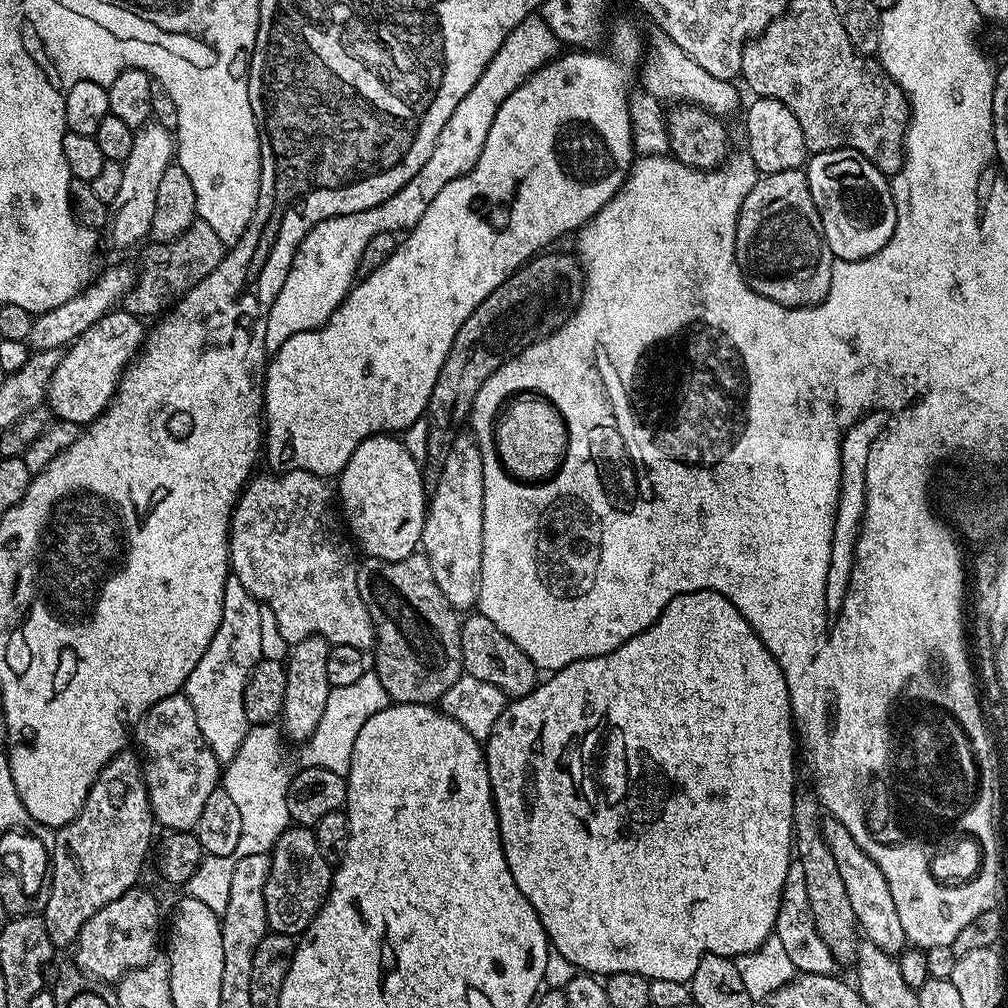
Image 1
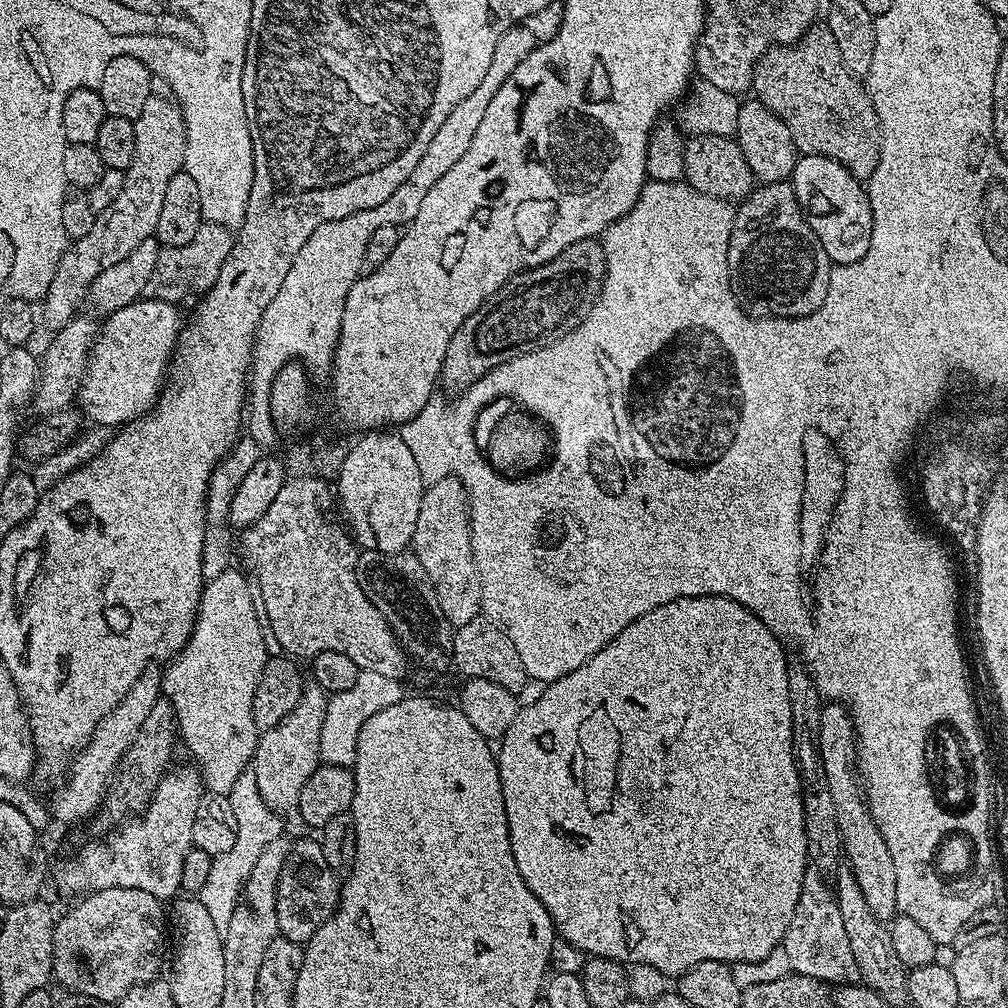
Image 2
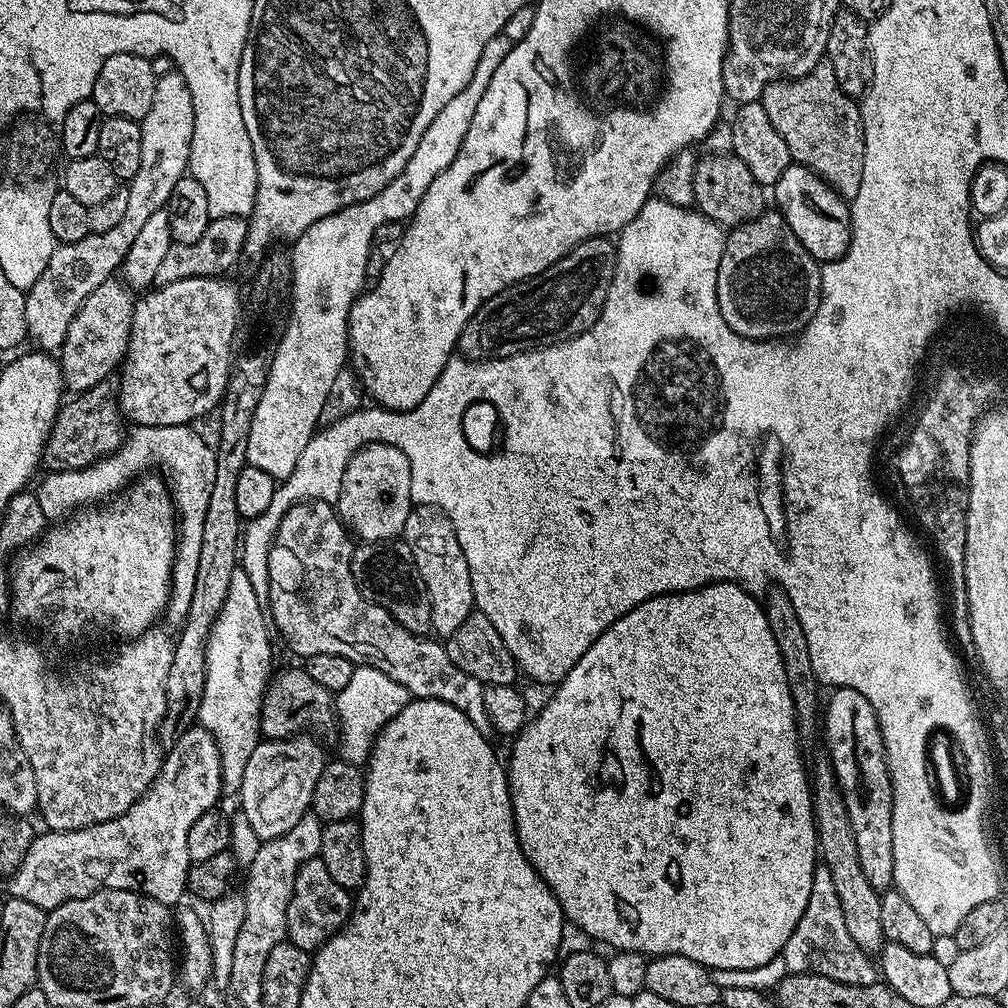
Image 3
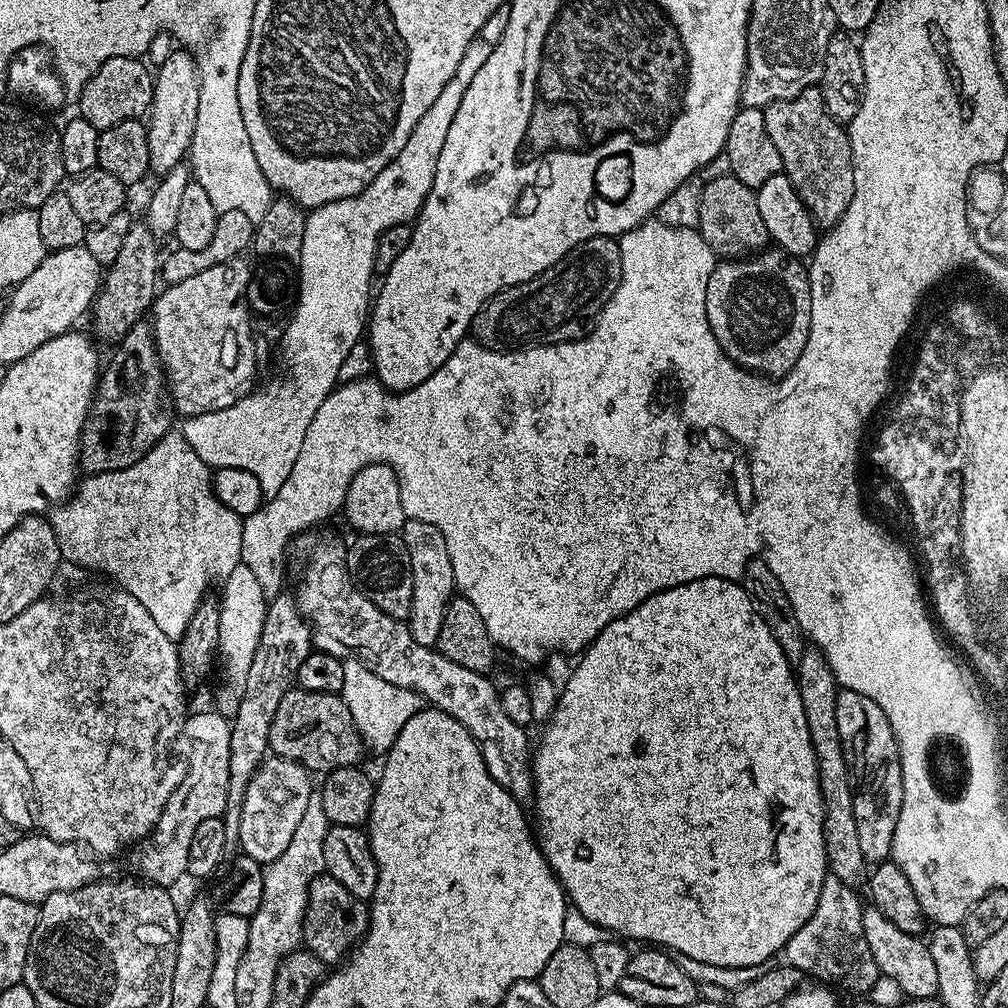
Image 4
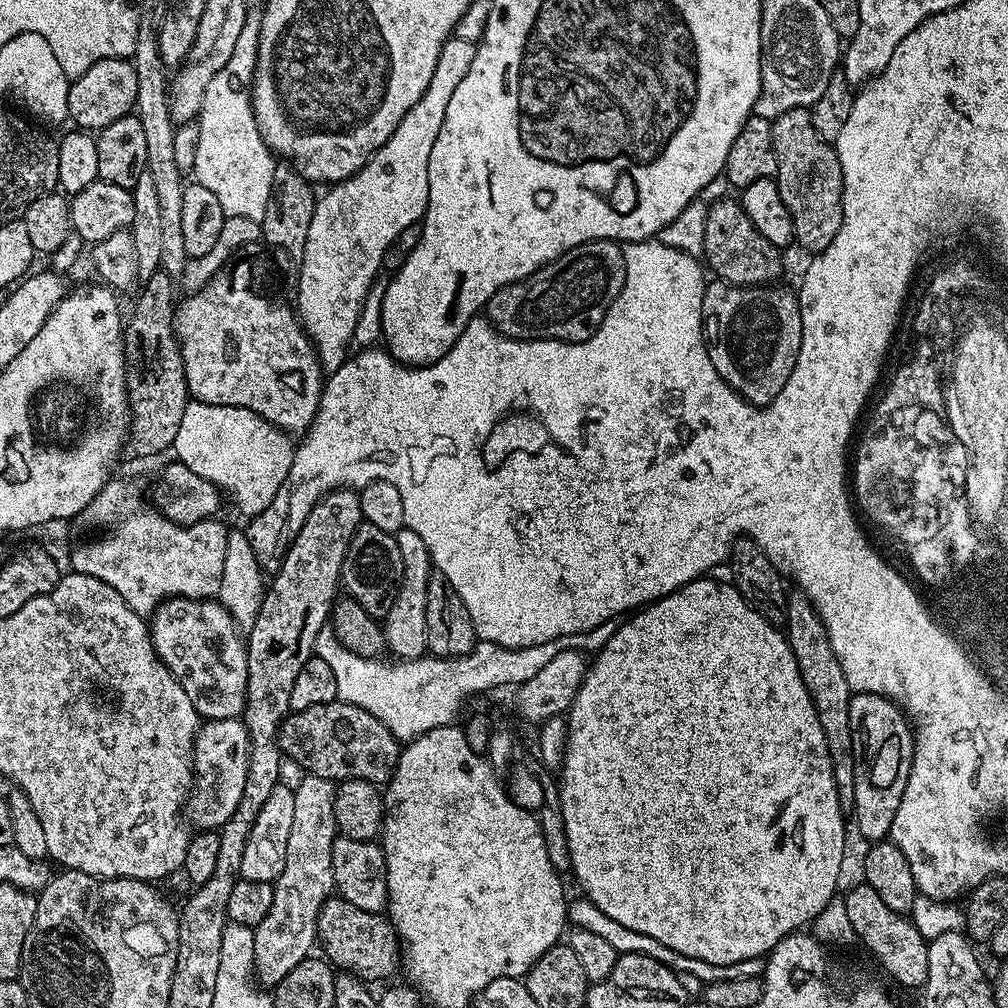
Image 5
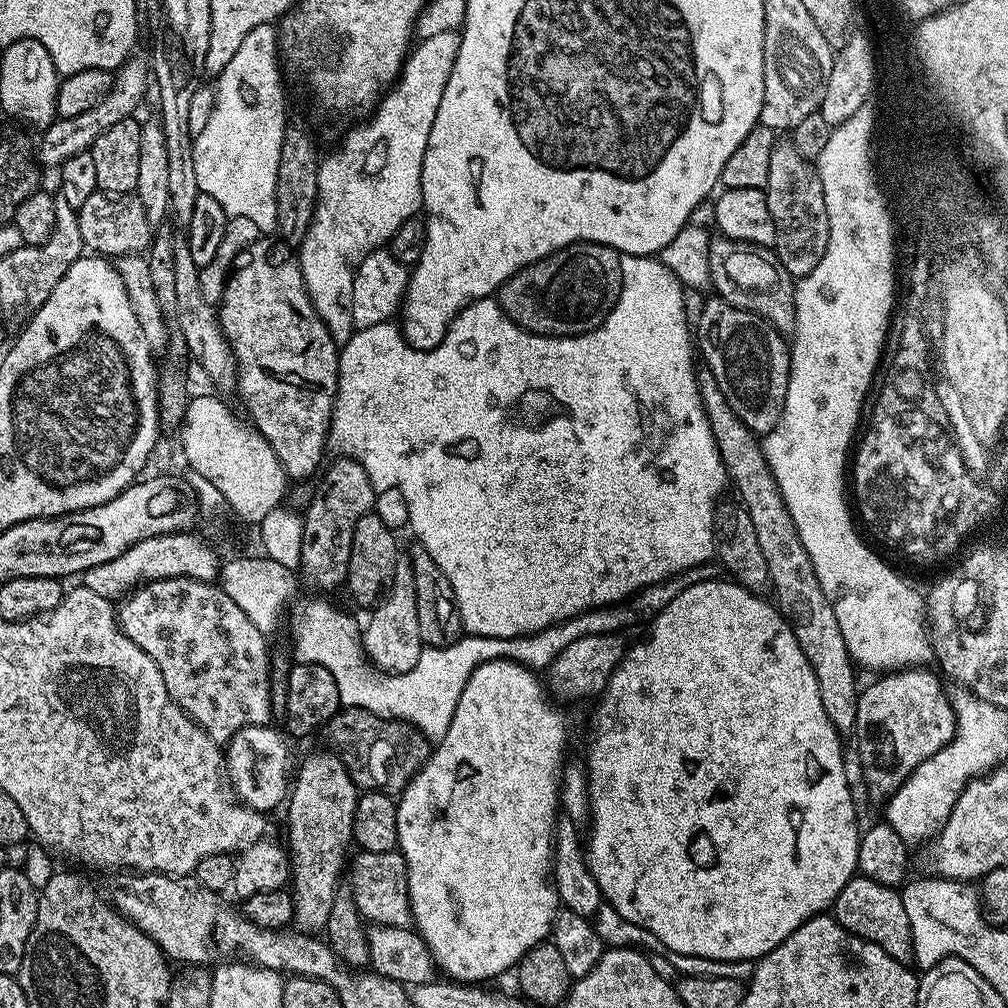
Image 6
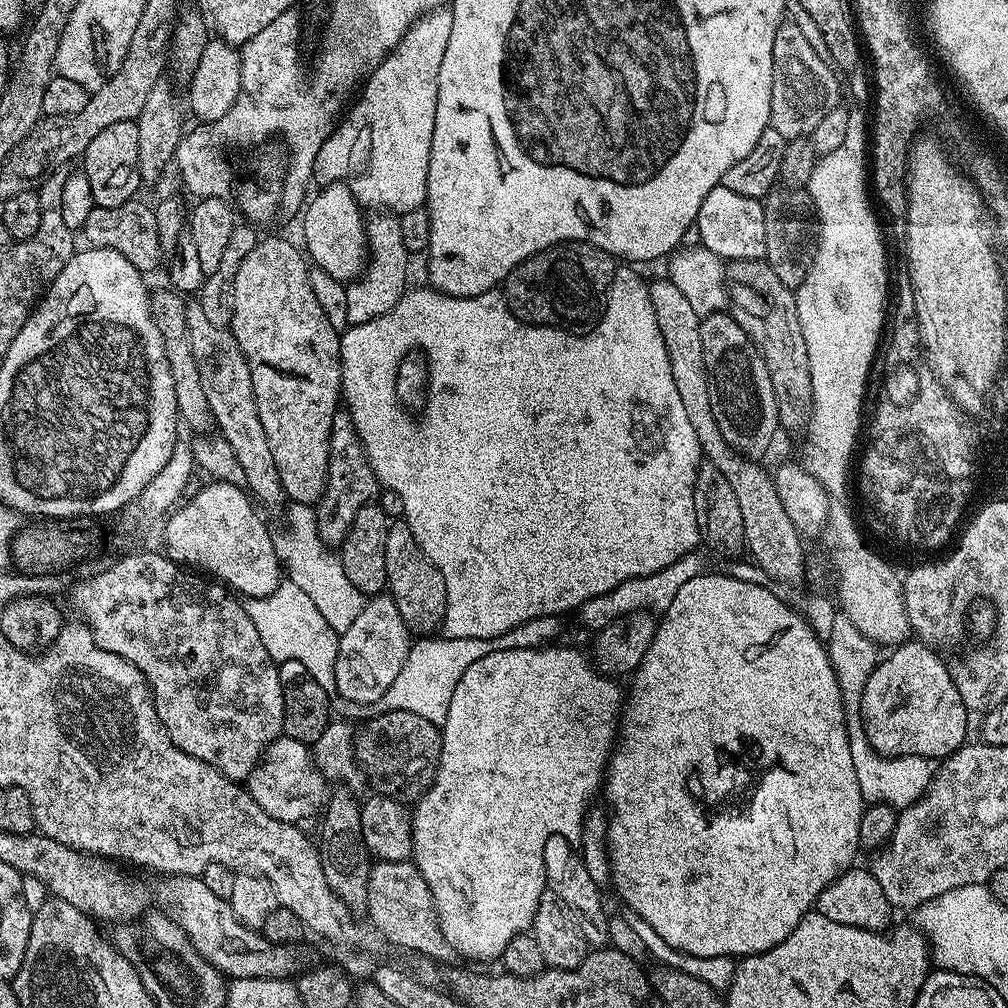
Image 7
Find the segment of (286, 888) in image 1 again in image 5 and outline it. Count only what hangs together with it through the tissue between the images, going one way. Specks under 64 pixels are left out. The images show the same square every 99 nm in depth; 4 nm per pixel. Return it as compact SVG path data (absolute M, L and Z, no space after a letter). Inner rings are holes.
M333 894L322 906L318 914L316 939L323 959L332 965L333 969L342 972L352 972L358 979L365 982L372 980L388 980L402 964L402 945L391 920L387 915L362 910L353 906L339 896Z

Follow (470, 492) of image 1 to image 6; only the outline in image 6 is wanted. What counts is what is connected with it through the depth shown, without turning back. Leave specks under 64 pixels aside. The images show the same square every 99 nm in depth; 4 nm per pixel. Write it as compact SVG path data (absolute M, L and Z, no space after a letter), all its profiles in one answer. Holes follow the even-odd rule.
M397 559L392 586L388 589L386 598L375 605L371 612L372 617L362 624L365 657L385 674L410 670L418 662L418 654L422 647L418 634L418 612L414 602L411 559Z

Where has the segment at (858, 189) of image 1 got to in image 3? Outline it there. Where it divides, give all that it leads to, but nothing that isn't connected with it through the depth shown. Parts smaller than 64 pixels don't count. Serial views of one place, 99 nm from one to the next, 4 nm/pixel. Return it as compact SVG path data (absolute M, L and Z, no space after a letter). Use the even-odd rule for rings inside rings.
M798 163L782 170L782 178L774 185L776 204L790 230L813 258L821 262L839 260L852 242L852 213L849 201L835 192L818 174Z

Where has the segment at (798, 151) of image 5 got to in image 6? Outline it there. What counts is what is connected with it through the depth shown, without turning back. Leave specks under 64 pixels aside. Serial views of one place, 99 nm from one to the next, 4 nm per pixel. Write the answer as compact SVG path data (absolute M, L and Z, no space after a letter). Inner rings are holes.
M778 142L770 154L770 178L764 187L770 218L774 218L776 257L786 266L788 273L799 278L810 274L830 242L830 218L826 214L826 198L820 175L813 161L806 159L791 142Z

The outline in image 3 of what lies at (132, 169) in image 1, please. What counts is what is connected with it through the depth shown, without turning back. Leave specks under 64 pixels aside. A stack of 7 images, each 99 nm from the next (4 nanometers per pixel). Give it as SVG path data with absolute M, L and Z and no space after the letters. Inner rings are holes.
M173 70L164 77L156 78L154 102L150 102L150 110L143 120L139 121L139 125L142 130L142 162L138 165L138 174L134 174L134 178L127 181L126 211L118 221L118 226L114 226L114 230L93 232L86 238L82 238L82 242L57 246L54 254L50 254L50 262L46 262L46 270L42 270L38 282L34 282L34 286L27 289L26 326L31 343L36 343L33 345L37 349L52 354L64 345L64 339L70 330L74 314L78 314L82 302L86 302L86 298L90 298L90 294L94 290L98 290L98 286L102 286L102 282L113 279L115 272L112 271L115 268L117 271L123 265L130 246L134 246L134 238L138 238L138 234L142 231L142 225L159 208L167 205L178 178L182 178L189 171L188 159L194 138L194 102L190 98L190 86L186 86L186 78L182 78L180 72Z

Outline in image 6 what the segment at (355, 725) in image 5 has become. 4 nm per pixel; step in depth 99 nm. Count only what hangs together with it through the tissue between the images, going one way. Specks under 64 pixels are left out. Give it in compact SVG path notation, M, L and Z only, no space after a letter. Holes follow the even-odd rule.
M341 707L324 725L323 736L328 743L325 745L344 763L357 789L387 792L393 798L399 797L404 787L411 782L412 775L428 761L430 755L430 742L417 728L403 724L400 720L387 720L381 716L375 716L361 708Z

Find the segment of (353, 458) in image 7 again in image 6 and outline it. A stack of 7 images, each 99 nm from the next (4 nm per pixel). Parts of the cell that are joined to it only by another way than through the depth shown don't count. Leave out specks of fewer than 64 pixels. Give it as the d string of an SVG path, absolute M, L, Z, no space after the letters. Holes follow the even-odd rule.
M337 455L336 461L323 469L324 477L308 504L308 509L302 512L303 530L301 536L301 558L298 567L298 576L312 588L336 588L345 583L348 578L348 567L350 566L350 546L354 542L354 526L358 526L358 518L369 515L376 503L376 489L367 477L366 470L358 461L348 456Z

